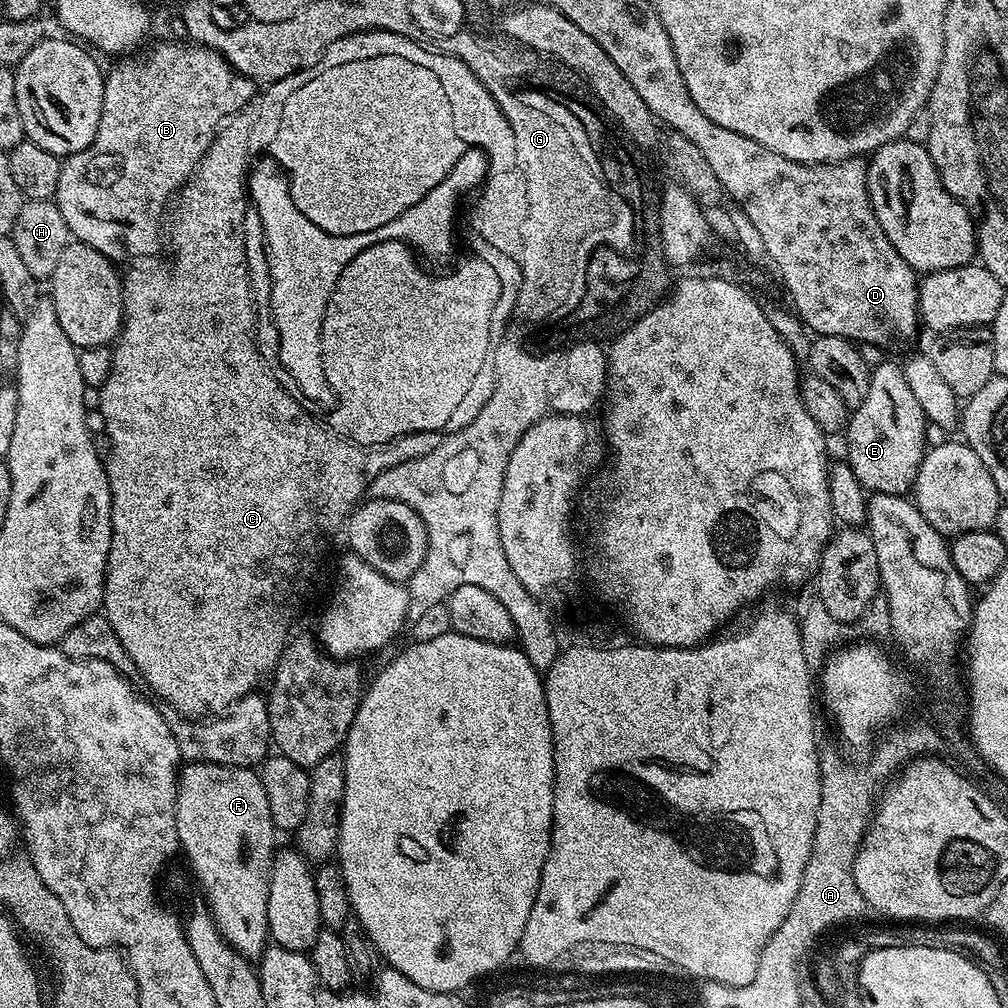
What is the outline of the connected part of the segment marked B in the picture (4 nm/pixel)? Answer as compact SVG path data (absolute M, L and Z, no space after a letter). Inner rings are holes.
M183 42L184 44L156 44L153 48L145 47L143 50L137 51L135 54L125 55L123 58L117 59L120 60L116 65L113 66L112 69L107 69L105 78L104 78L104 93L102 94L102 118L98 118L98 130L94 134L94 142L90 142L90 146L88 148L84 148L80 152L74 153L72 156L67 157L61 163L60 173L58 174L58 190L56 191L54 201L58 206L58 210L62 212L63 218L66 220L66 226L69 228L71 235L75 237L77 241L81 244L88 244L94 250L98 250L100 253L106 257L107 260L113 262L121 262L120 260L132 260L128 262L136 262L139 256L152 256L156 251L160 248L160 236L156 231L159 230L160 224L156 219L159 218L160 215L164 212L164 207L168 204L168 199L175 197L177 193L179 193L180 189L184 187L185 184L188 183L188 180L191 179L193 173L197 168L200 167L201 162L204 160L204 156L208 153L208 148L212 144L212 140L216 137L217 132L220 131L223 123L228 117L232 116L235 112L240 112L243 110L246 105L250 102L252 98L256 96L258 93L258 85L256 81L252 80L249 76L244 76L241 72L232 71L232 67L225 62L224 57L220 55L219 52L214 48L206 48L203 44L198 44L195 42Z

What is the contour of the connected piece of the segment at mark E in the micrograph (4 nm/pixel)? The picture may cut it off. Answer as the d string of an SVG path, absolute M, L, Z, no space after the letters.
M899 363L875 365L866 398L862 398L858 407L851 409L848 418L846 462L850 470L854 470L854 478L858 478L860 485L869 493L905 495L915 485L923 462L928 426L922 406L918 406L906 383L903 367Z

